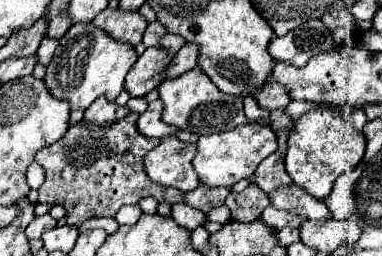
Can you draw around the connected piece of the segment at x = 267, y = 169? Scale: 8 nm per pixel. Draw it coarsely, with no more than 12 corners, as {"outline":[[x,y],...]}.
{"outline":[[288,133],[278,149],[258,165],[254,183],[266,193],[292,185],[284,169]]}

